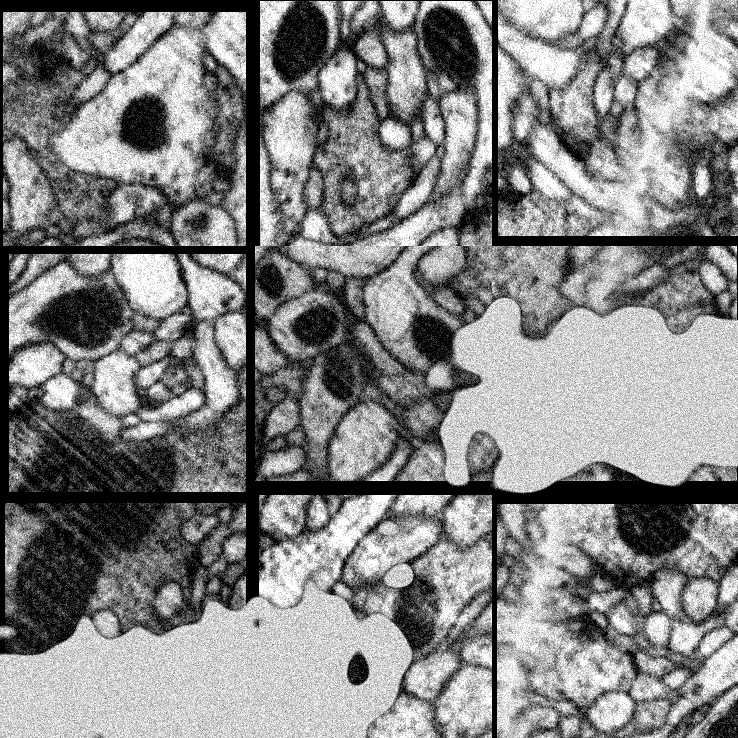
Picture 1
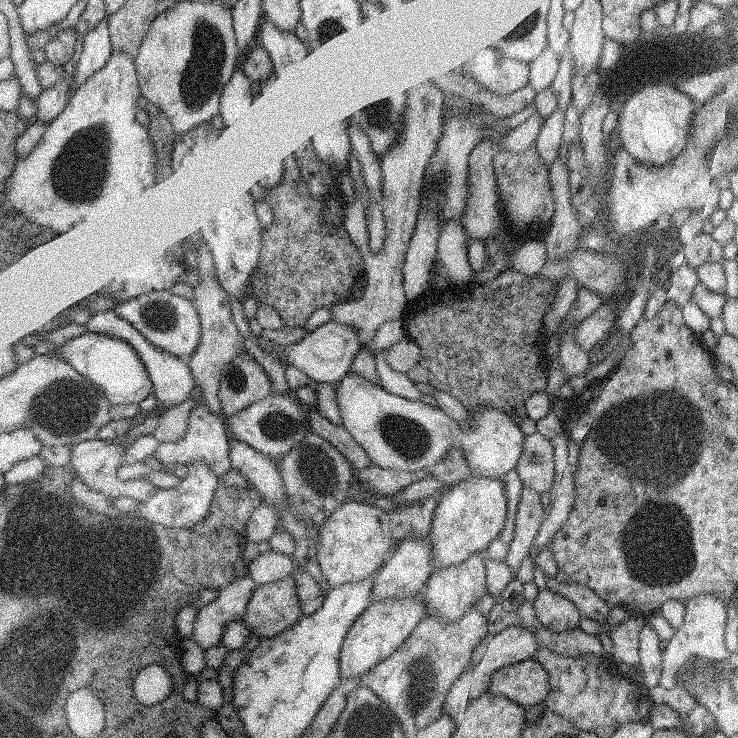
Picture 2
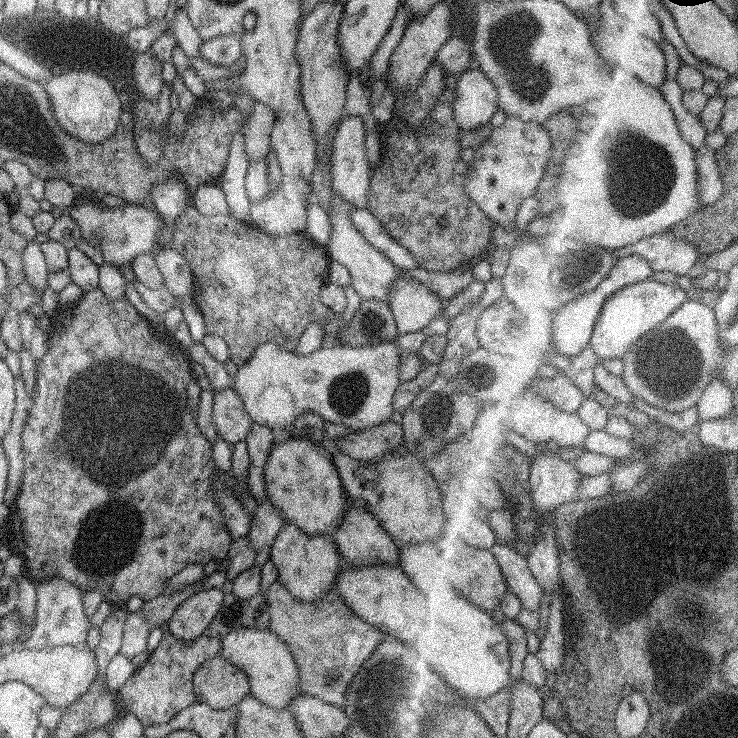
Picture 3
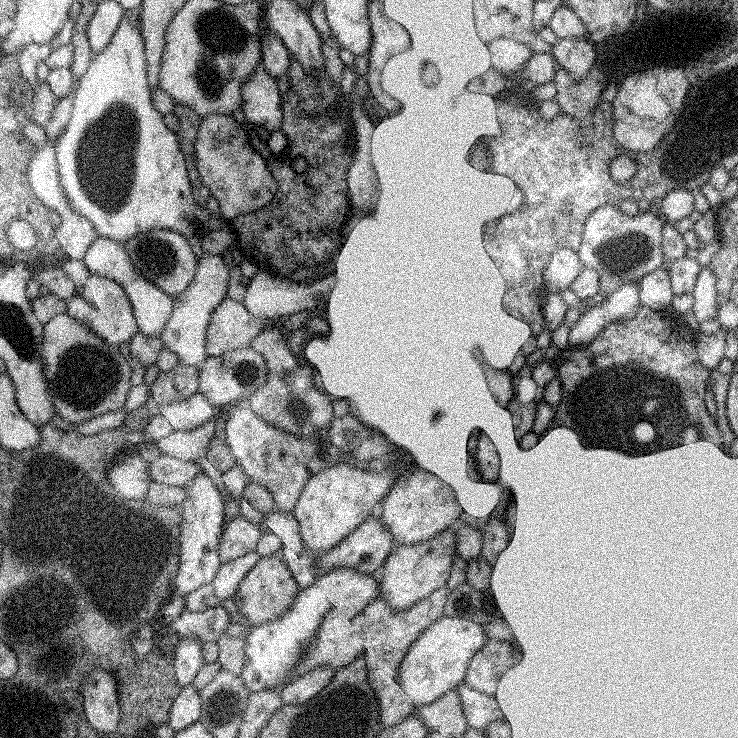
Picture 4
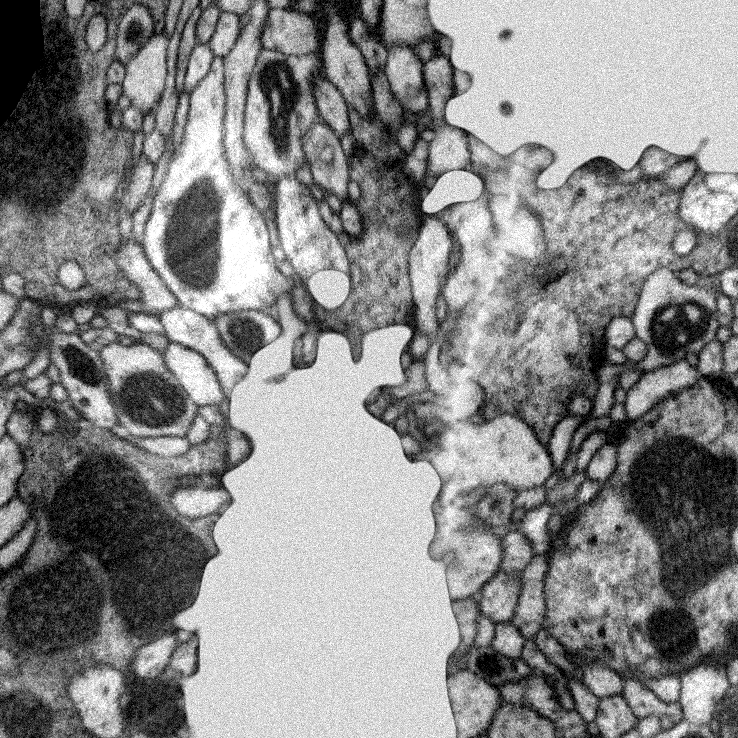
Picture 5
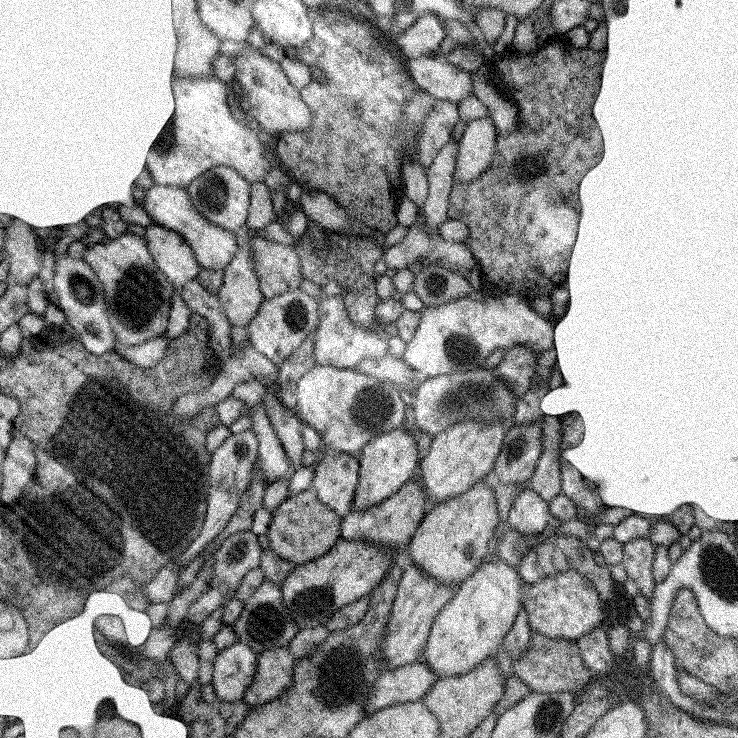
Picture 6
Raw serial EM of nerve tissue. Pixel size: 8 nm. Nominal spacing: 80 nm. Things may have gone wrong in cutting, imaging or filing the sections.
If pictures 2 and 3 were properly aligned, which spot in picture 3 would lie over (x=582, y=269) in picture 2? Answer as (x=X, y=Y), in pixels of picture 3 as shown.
(x=162, y=217)

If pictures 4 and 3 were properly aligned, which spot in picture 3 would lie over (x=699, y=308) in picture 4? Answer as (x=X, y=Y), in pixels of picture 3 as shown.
(x=39, y=292)

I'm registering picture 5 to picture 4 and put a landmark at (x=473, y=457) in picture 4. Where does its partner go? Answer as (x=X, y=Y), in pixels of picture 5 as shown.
(x=508, y=527)

